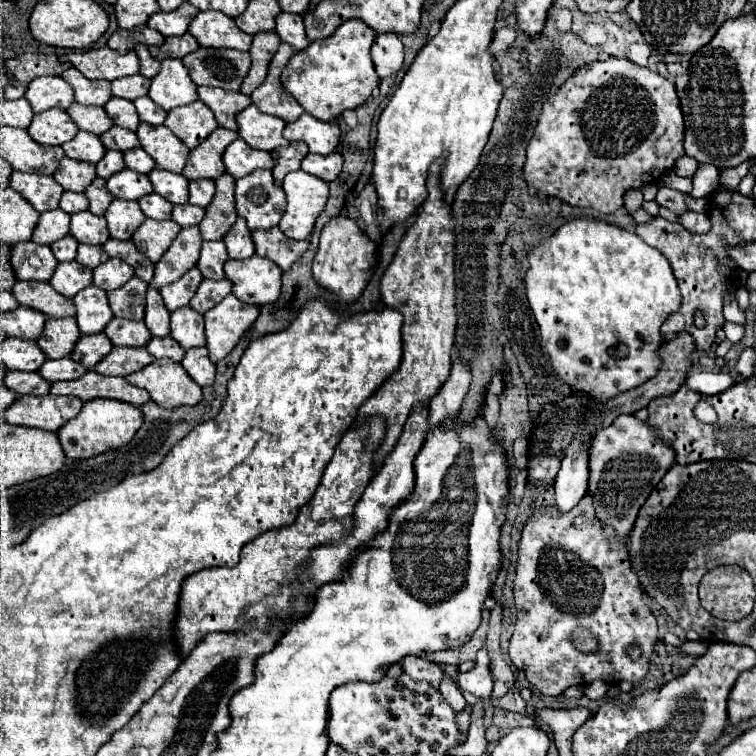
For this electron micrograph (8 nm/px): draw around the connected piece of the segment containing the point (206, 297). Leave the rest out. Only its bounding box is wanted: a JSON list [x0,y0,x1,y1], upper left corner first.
[190,279,232,313]

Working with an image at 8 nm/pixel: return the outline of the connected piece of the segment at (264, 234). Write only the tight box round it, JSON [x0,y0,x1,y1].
[252,227,308,271]

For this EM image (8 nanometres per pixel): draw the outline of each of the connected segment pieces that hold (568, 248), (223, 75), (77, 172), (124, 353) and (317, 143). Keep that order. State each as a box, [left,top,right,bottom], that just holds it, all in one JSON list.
[[526,217,680,399],[182,47,250,91],[52,157,96,193],[94,347,154,377],[284,113,340,155]]

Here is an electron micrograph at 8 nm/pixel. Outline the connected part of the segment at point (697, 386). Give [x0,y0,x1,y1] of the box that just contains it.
[686,371,736,395]

